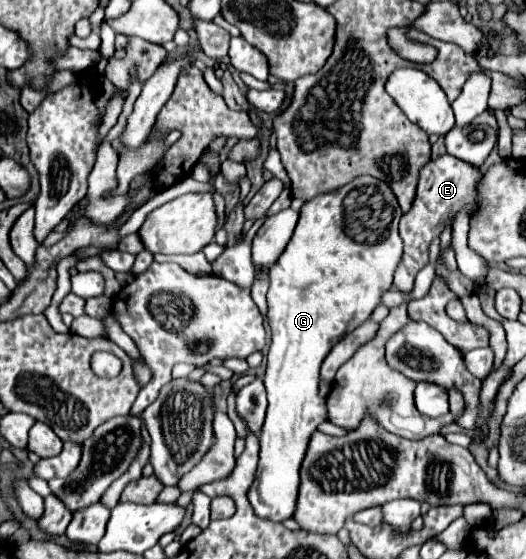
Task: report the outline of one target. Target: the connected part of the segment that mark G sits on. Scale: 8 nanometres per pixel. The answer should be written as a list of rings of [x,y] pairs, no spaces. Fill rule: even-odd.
[[[358,176],[338,190],[318,194],[312,200],[304,202],[304,206],[300,208],[298,226],[286,250],[270,268],[268,322],[272,326],[272,344],[264,376],[264,386],[268,392],[268,412],[260,434],[260,462],[256,478],[248,490],[248,500],[258,518],[284,522],[286,518],[292,518],[296,510],[300,464],[306,456],[312,432],[318,428],[318,424],[326,422],[328,414],[326,400],[318,396],[320,364],[334,346],[334,340],[342,338],[348,332],[350,320],[352,330],[360,326],[378,306],[378,298],[382,298],[382,294],[390,290],[392,274],[400,264],[404,252],[402,238],[398,234],[400,216],[402,210],[398,206],[398,200],[386,182],[372,176]]]

